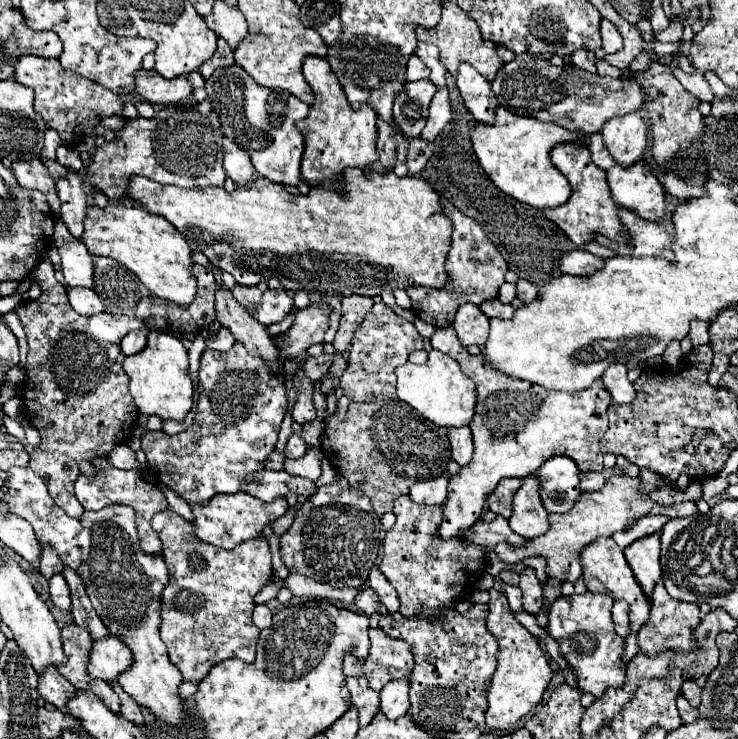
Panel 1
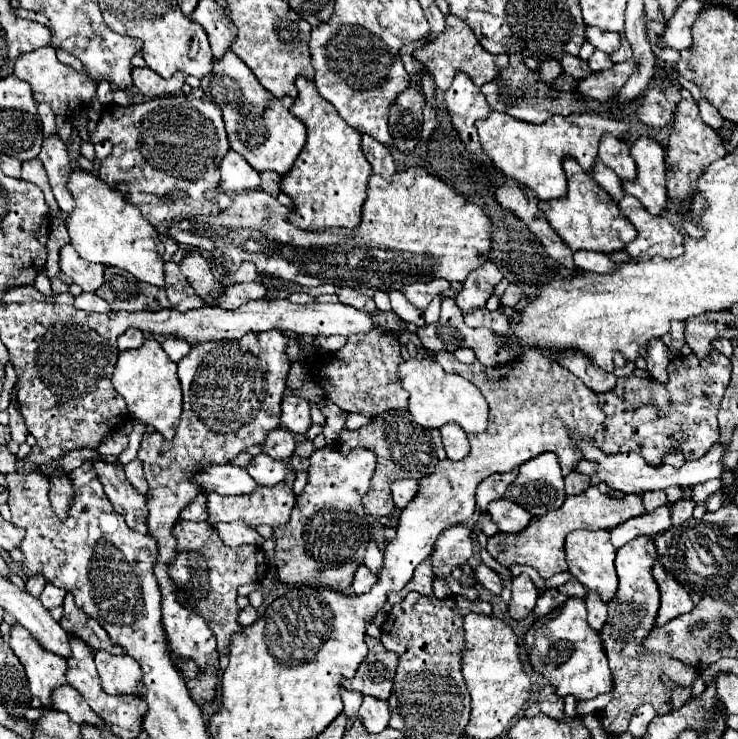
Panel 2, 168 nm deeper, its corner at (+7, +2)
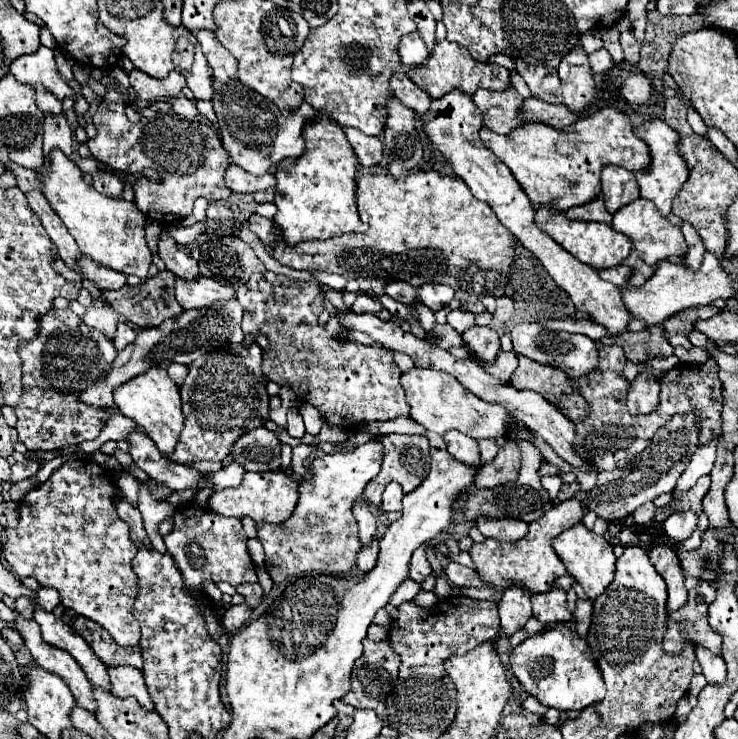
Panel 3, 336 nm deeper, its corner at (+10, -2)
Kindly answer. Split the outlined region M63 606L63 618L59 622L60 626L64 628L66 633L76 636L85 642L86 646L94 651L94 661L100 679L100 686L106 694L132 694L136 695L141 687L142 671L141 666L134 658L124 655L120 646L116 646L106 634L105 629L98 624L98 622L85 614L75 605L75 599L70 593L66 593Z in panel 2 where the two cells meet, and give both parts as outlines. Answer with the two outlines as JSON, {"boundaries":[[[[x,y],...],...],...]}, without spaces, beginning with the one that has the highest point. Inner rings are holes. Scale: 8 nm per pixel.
{"boundaries":[[[[66,593],[62,606],[64,612],[59,624],[66,633],[81,639],[91,651],[103,650],[114,655],[124,655],[121,647],[111,641],[105,629],[75,605],[75,599],[70,593]]],[[[96,650],[94,661],[101,689],[106,694],[136,695],[138,693],[141,687],[142,671],[134,658]]]]}

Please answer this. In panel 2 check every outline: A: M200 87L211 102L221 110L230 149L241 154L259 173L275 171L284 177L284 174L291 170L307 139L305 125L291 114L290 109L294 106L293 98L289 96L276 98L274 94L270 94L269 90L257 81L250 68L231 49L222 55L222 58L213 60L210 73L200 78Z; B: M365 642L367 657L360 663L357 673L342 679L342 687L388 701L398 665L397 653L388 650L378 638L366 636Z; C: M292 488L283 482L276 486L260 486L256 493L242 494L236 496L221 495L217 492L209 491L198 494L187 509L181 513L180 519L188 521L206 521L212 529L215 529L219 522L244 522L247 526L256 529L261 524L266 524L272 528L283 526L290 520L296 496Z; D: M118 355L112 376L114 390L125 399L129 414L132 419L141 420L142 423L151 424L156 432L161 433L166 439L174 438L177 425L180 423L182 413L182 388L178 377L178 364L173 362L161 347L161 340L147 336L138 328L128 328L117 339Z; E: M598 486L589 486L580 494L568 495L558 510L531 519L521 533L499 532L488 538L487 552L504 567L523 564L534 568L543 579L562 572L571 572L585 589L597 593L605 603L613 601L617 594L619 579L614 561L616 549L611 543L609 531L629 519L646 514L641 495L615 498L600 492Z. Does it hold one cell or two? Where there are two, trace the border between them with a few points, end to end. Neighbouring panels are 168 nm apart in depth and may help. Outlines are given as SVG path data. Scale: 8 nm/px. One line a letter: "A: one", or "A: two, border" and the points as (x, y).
A: one
B: one
C: two, border (204, 493), (207, 513), (206, 520)
D: two, border (147, 336), (138, 347), (120, 351)
E: two, border (608, 531), (604, 529), (574, 529), (564, 539), (565, 561), (568, 569)

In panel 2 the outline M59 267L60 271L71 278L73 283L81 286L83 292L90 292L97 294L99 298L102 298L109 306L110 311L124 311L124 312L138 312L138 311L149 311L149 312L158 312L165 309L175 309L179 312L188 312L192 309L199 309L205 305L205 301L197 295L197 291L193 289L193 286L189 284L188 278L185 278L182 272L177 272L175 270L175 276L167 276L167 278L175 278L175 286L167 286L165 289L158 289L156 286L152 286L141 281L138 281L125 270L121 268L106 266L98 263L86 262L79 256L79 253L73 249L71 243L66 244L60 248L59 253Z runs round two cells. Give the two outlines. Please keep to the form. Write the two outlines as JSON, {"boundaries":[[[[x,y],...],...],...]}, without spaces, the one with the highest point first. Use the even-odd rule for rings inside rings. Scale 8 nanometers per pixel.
{"boundaries":[[[[71,243],[60,248],[59,257],[60,271],[81,286],[83,292],[95,293],[104,282],[106,265],[86,262]]],[[[106,266],[104,270],[104,282],[94,294],[97,294],[99,298],[102,298],[106,302],[110,311],[115,312],[158,312],[165,309],[188,312],[189,310],[199,309],[205,305],[205,301],[197,295],[197,291],[189,284],[188,278],[185,278],[182,272],[175,270],[175,276],[167,276],[167,278],[175,278],[175,286],[158,289],[156,286],[138,281],[133,275],[125,270],[121,270],[121,268]]]]}

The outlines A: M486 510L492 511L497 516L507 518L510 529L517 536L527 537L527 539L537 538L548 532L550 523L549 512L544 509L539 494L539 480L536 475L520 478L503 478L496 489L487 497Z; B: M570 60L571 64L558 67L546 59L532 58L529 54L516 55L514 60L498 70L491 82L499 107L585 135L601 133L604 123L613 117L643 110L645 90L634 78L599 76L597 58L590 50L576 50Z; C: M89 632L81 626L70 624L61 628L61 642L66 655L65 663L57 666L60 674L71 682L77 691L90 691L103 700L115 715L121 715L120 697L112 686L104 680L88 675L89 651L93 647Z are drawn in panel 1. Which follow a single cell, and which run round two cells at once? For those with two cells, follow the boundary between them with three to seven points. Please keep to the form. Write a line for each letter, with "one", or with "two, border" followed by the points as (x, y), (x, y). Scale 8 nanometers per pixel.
A: two, border (523, 478), (523, 482), (511, 501), (511, 514), (509, 518)
B: two, border (571, 64), (583, 70), (596, 73)
C: one

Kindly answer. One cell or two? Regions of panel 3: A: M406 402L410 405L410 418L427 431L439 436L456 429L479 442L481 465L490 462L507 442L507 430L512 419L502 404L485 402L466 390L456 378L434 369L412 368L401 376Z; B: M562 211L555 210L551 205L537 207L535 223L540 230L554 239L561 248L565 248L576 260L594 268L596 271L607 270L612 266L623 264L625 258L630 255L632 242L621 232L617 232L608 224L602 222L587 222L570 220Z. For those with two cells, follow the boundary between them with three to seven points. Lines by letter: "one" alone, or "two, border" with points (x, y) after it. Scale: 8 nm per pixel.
A: two, border (506, 435), (488, 437), (478, 441)
B: one

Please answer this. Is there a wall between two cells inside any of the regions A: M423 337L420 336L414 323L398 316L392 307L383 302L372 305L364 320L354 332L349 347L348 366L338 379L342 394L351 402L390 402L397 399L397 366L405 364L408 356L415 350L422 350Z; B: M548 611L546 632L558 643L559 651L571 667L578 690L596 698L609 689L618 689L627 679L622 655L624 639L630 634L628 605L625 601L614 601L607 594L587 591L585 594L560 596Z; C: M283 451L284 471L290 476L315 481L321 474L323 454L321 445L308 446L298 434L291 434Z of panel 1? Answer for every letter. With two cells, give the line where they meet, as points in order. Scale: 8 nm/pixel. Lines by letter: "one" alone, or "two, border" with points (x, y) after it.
A: one
B: two, border (615, 601), (611, 605), (610, 617), (613, 629), (624, 638)
C: two, border (309, 446), (300, 457), (285, 458)

